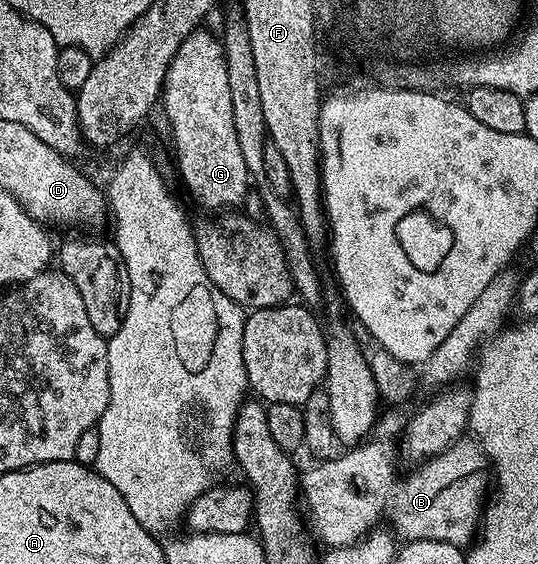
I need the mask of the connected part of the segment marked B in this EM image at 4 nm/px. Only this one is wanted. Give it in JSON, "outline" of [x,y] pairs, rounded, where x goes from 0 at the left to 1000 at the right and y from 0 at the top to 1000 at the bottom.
{"outline":[[[717,782],[652,791],[621,812],[586,819],[586,828],[563,833],[558,885],[589,961],[606,963],[608,972],[656,970],[719,913],[742,957],[833,959],[833,966],[872,972],[892,941],[914,842],[894,791],[866,784],[844,785],[825,803],[771,826],[777,830],[742,856],[732,856],[732,800]]]}

